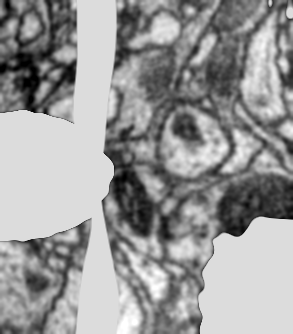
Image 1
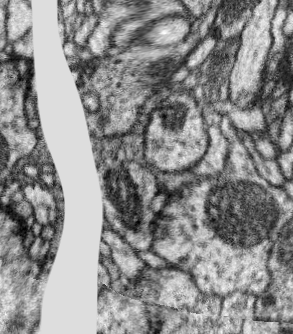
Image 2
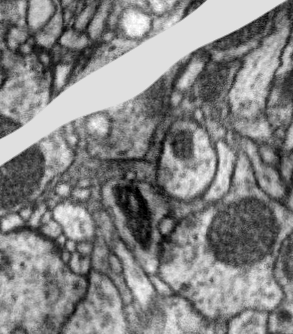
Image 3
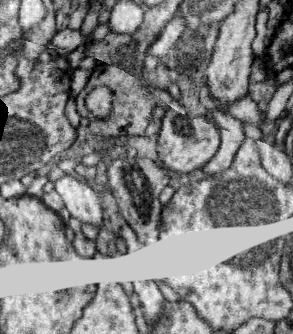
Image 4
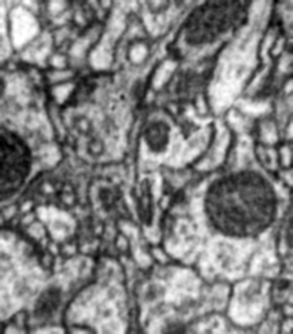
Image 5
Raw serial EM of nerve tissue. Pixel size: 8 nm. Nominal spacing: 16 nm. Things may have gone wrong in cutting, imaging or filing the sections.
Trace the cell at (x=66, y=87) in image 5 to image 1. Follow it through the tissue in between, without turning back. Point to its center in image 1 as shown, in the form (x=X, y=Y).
(x=42, y=91)

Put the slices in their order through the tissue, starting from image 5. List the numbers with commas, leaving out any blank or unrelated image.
5, 2, 3, 4, 1

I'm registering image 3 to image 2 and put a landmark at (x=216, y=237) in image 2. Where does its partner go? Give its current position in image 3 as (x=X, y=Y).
(x=217, y=261)

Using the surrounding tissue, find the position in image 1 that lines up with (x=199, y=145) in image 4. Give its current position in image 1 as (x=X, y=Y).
(x=205, y=148)

